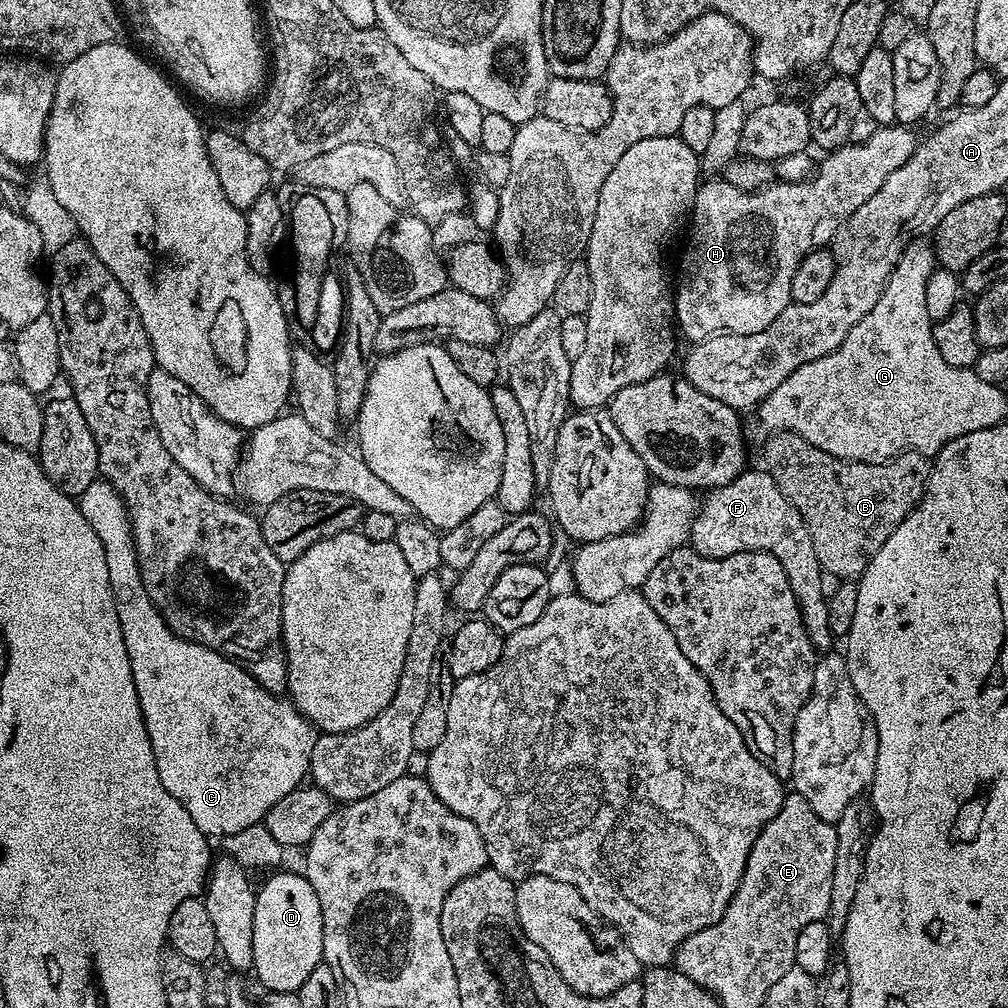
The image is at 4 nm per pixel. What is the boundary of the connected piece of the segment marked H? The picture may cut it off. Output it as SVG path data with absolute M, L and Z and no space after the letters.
M908 126L877 127L876 132L870 134L870 138L866 138L866 142L842 146L827 153L823 157L825 160L821 164L819 161L818 167L807 178L773 182L764 188L757 188L754 192L740 192L738 186L730 186L722 178L705 179L697 187L696 196L692 200L690 209L692 225L688 228L688 241L684 244L684 253L680 256L680 273L677 276L675 273L674 276L674 320L678 325L679 335L683 339L685 336L688 342L699 342L710 336L726 332L758 334L762 330L766 330L766 326L770 326L770 322L774 322L774 318L778 318L778 314L782 314L782 310L786 310L786 306L792 303L790 282L794 280L794 270L798 268L798 262L802 262L802 258L806 254L810 254L813 248L831 245L832 240L836 237L836 231L850 218L850 214L854 214L854 210L858 210L858 206L862 206L862 202L866 202L871 196L878 194L882 182L886 182L886 178L890 178L890 174L894 174L894 170L898 170L898 166L905 164L914 155L918 147L918 139L916 140L912 131L913 129Z

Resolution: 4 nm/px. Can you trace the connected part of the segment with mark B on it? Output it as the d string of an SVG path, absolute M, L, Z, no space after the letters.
M797 432L772 434L767 439L763 467L802 514L820 567L841 580L859 578L874 554L882 550L882 542L924 499L930 460L922 452L909 450L883 464L863 464L838 460L818 450L818 446L810 446Z

